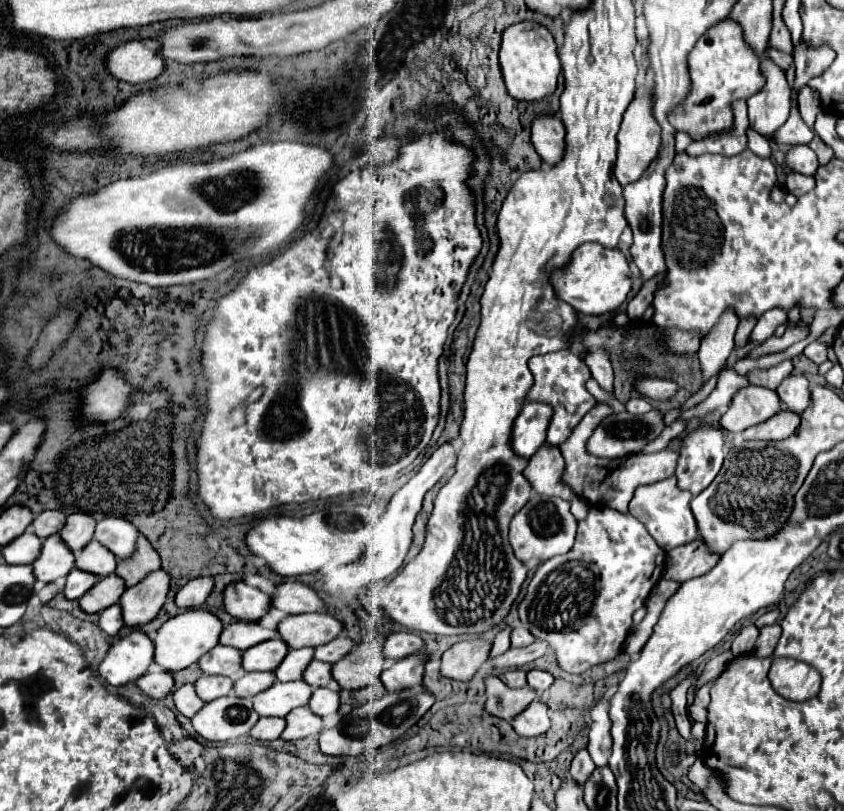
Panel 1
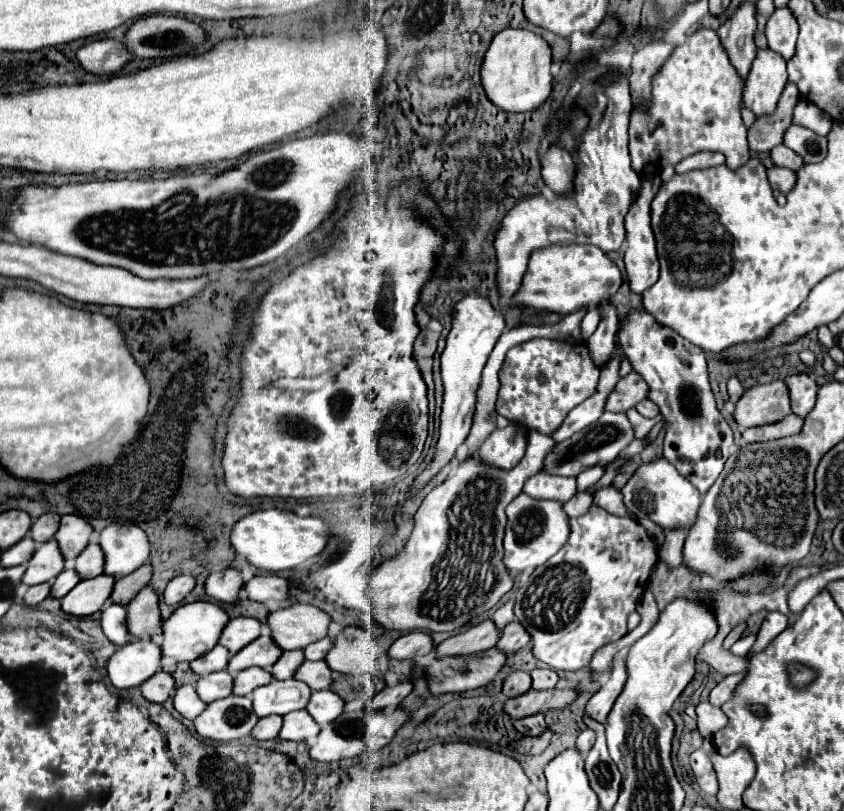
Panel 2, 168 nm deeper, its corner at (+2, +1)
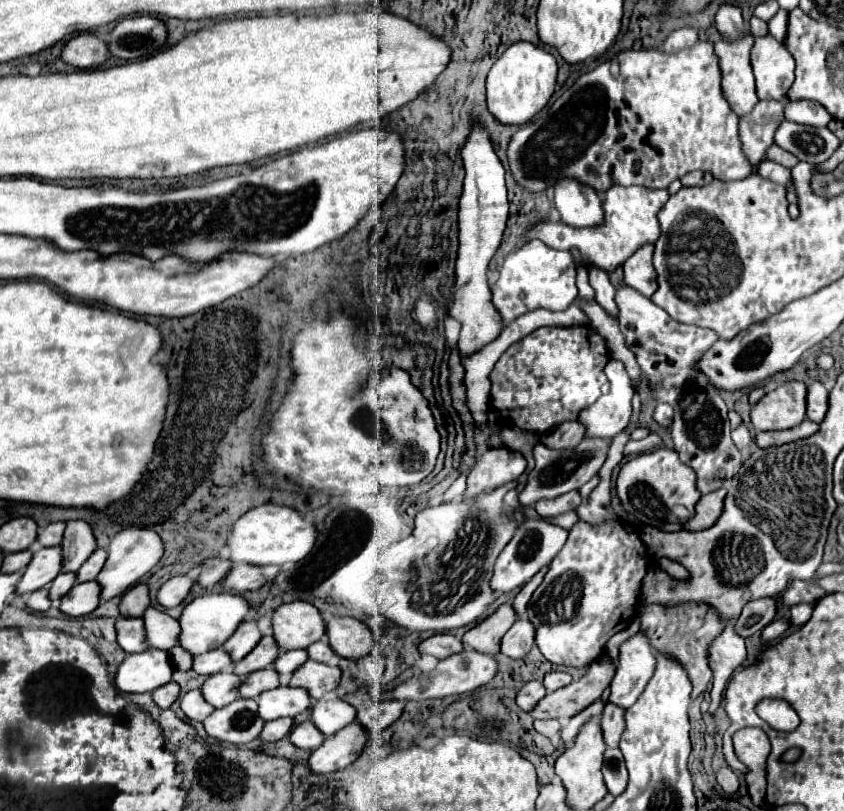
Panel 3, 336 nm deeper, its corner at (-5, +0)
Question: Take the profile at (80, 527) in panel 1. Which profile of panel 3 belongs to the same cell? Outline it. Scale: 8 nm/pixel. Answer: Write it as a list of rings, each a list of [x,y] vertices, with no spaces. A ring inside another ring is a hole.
[[[67,521],[63,535],[63,571],[77,571],[97,549],[95,535],[85,521]]]

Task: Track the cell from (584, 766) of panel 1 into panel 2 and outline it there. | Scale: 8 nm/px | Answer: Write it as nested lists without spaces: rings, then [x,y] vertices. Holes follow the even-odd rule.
[[[586,728],[586,730],[578,736],[576,748],[582,752],[582,756],[586,756],[586,754],[588,754],[588,750],[590,750],[590,748],[592,748],[592,744],[594,744],[594,740],[596,740],[596,734],[594,734],[594,730],[590,730],[590,728]]]

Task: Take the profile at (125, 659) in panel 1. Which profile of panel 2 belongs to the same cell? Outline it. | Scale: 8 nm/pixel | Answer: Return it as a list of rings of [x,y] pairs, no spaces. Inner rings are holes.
[[[132,640],[128,646],[120,646],[110,656],[106,664],[108,678],[118,690],[136,688],[162,668],[160,658],[160,648],[154,642]]]

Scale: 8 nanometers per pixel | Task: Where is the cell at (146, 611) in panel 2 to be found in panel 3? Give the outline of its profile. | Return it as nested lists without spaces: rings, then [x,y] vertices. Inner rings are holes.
[[[149,607],[143,615],[143,621],[145,621],[147,643],[151,647],[169,651],[171,647],[177,645],[177,637],[181,633],[181,627],[171,615],[167,615],[165,611],[159,611],[155,607]]]

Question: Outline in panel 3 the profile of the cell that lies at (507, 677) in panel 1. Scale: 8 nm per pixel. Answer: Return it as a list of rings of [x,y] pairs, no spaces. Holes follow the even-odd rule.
[[[529,681],[521,687],[521,691],[517,693],[517,705],[523,709],[523,711],[531,711],[539,701],[541,697],[545,697],[545,687],[541,681]]]

